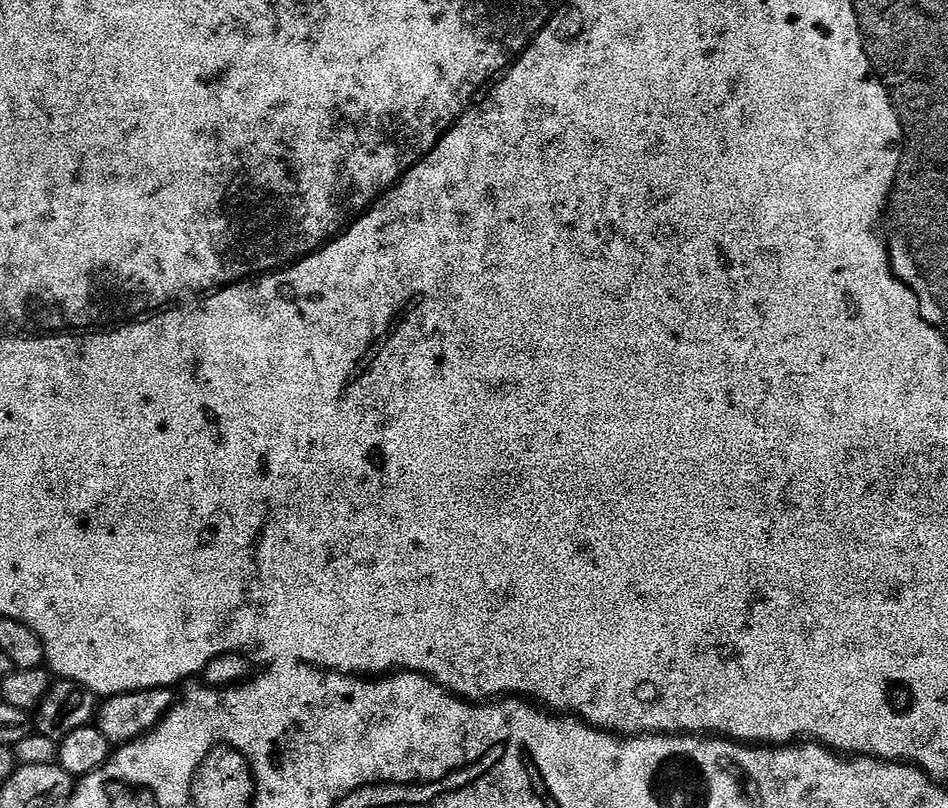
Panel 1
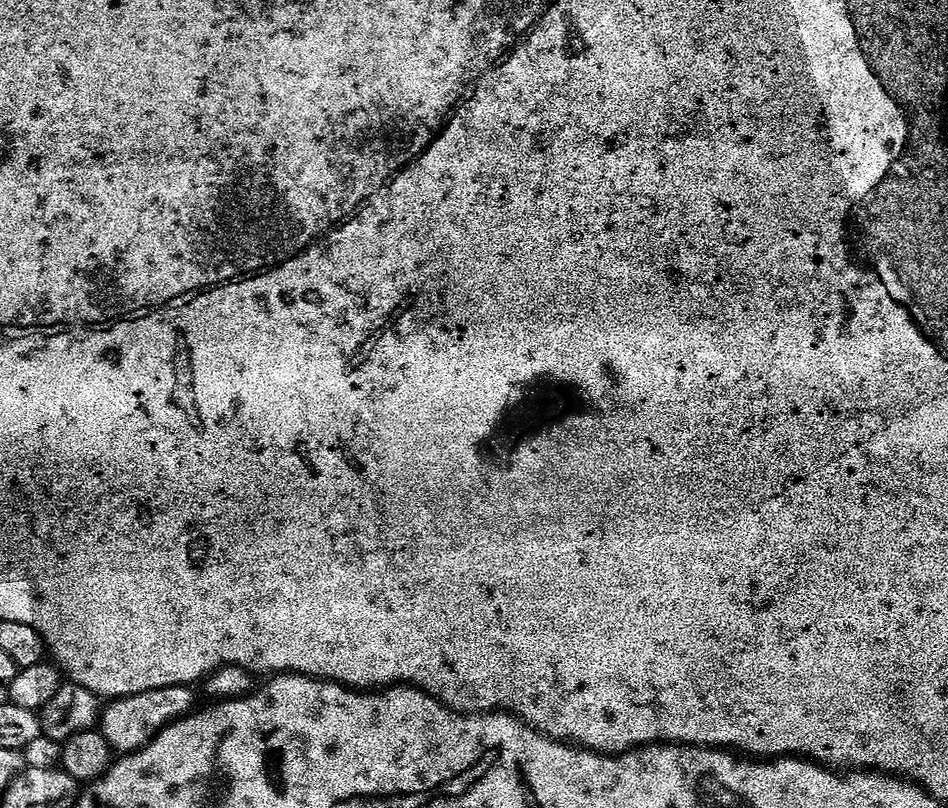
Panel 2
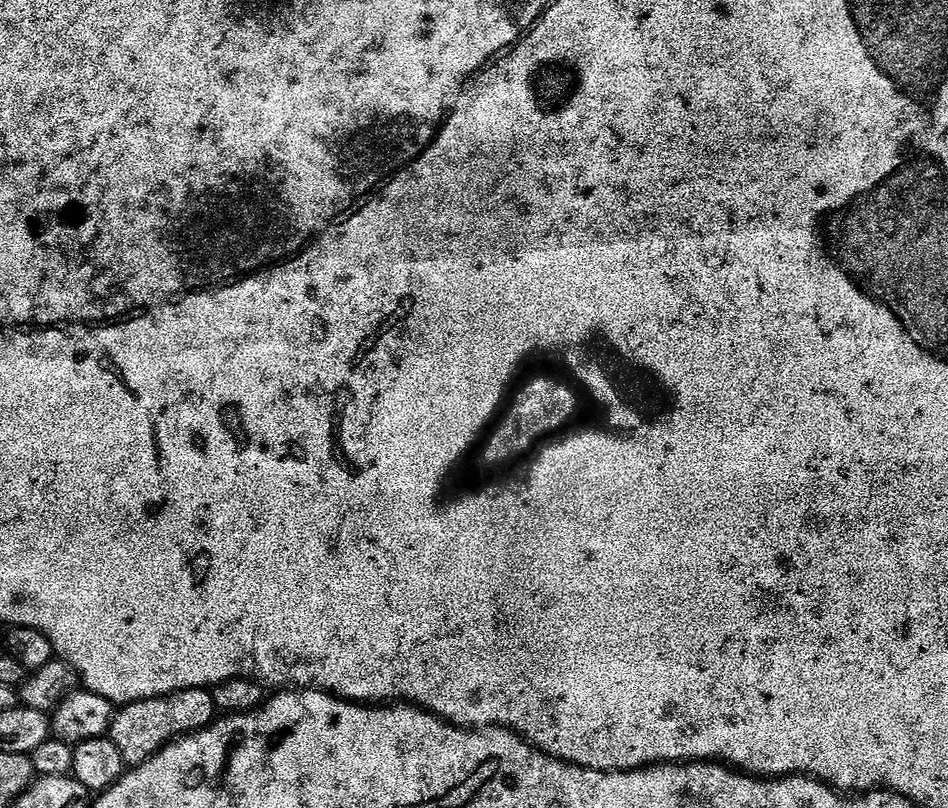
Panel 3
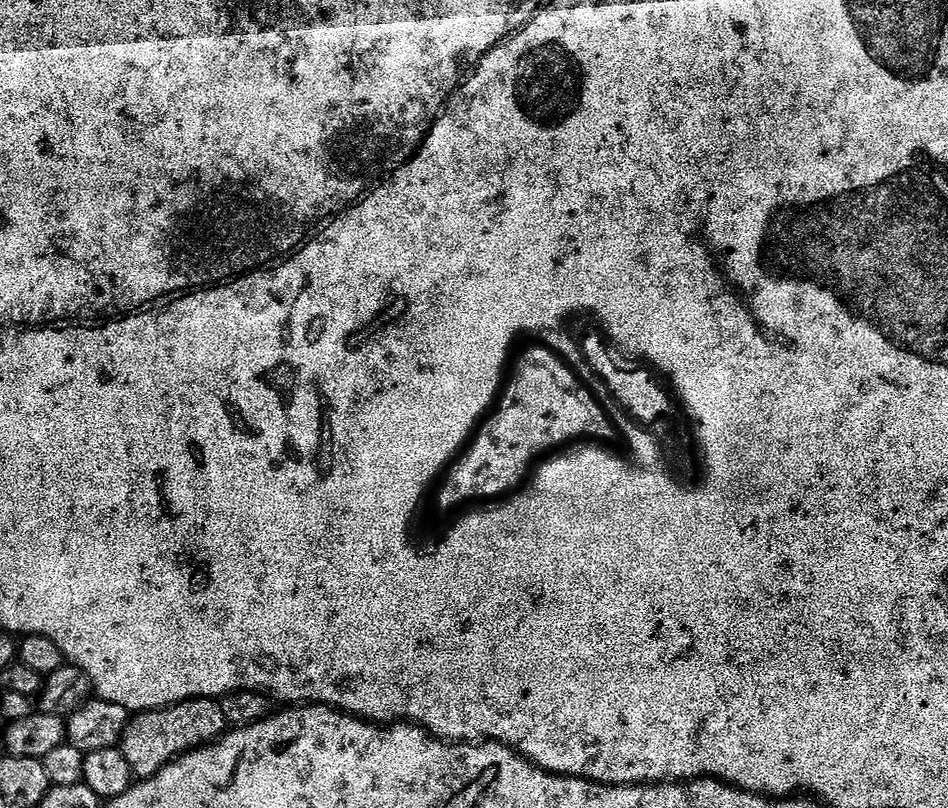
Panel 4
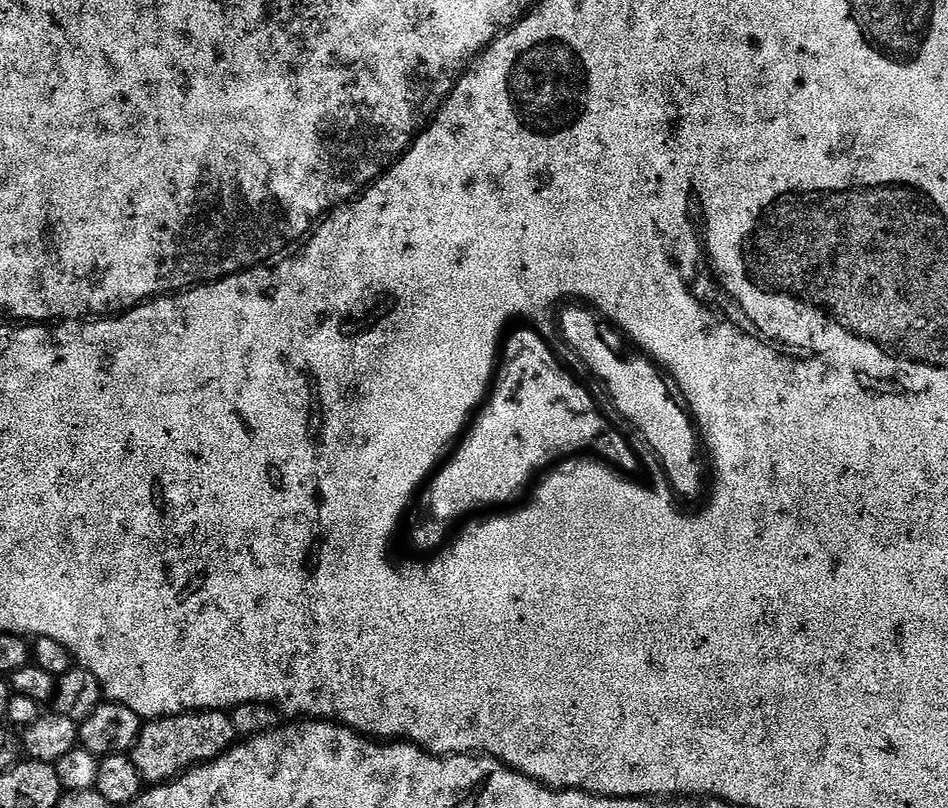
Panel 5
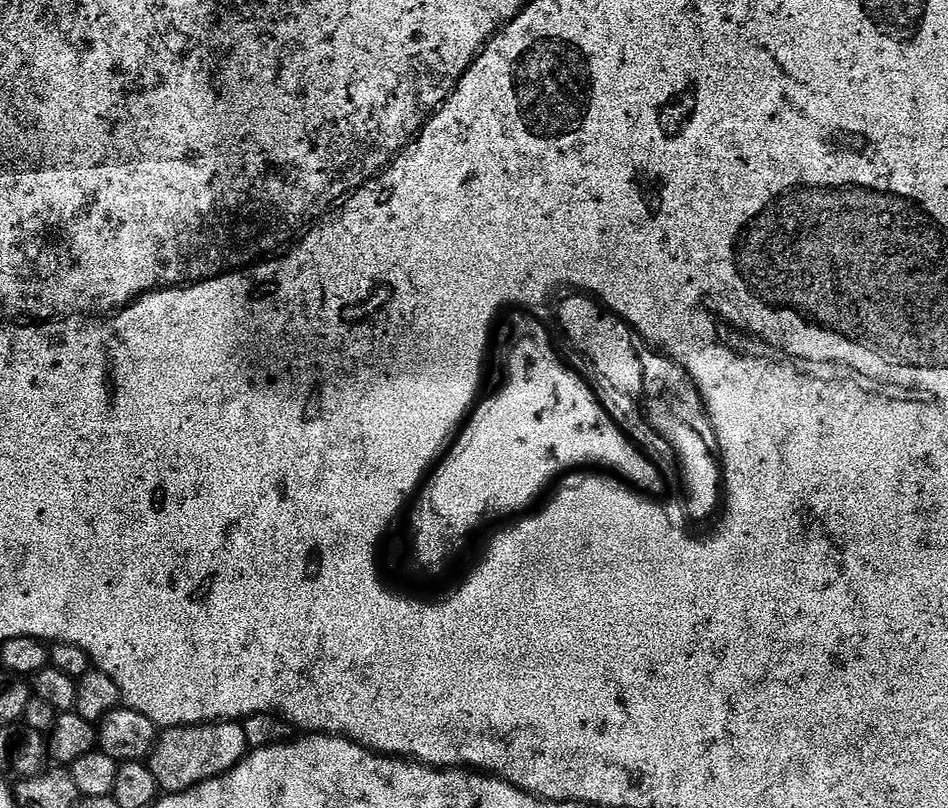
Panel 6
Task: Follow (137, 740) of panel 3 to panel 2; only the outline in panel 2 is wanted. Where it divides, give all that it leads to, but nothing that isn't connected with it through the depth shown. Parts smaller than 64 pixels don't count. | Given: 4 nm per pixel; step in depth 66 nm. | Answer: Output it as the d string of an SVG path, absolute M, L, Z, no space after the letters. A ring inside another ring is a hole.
M176 686L113 699L109 703L112 705L103 709L98 730L106 738L106 742L110 742L113 753L140 752L160 735L163 728L169 728L176 721L197 711L196 691L192 686Z

